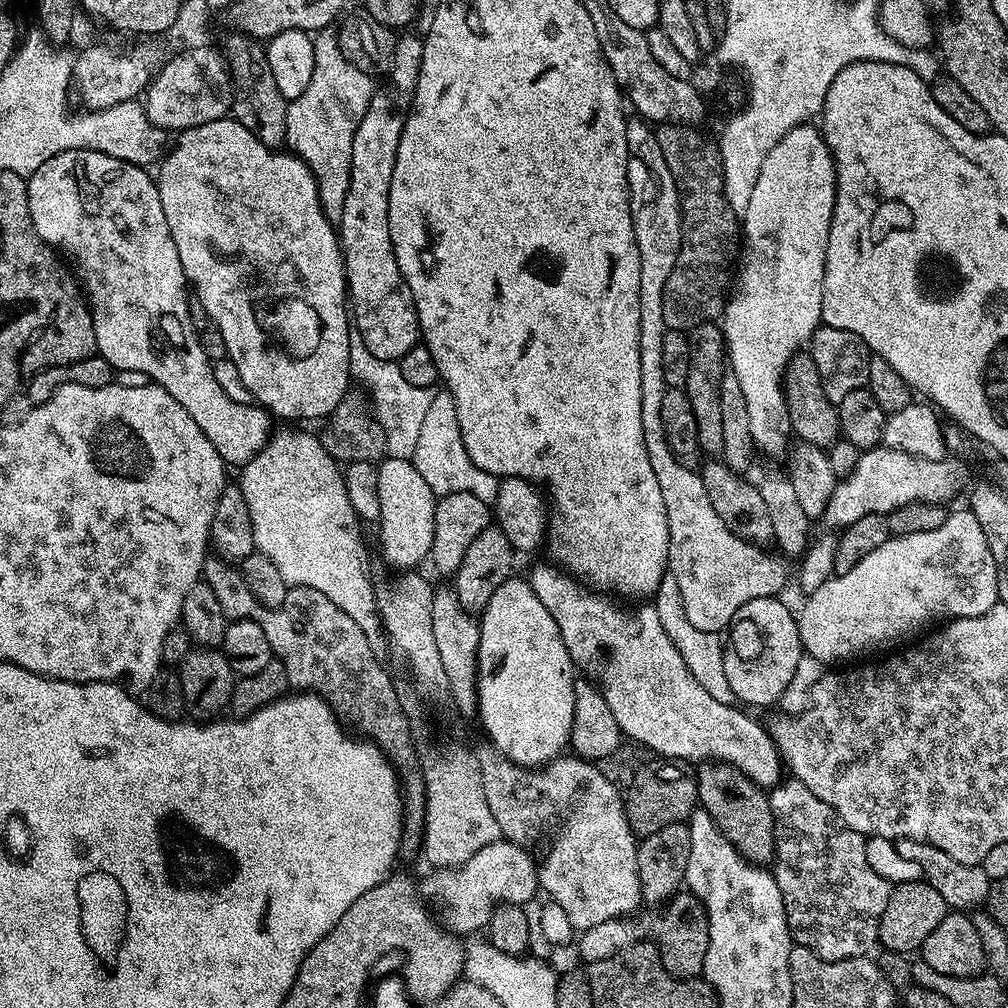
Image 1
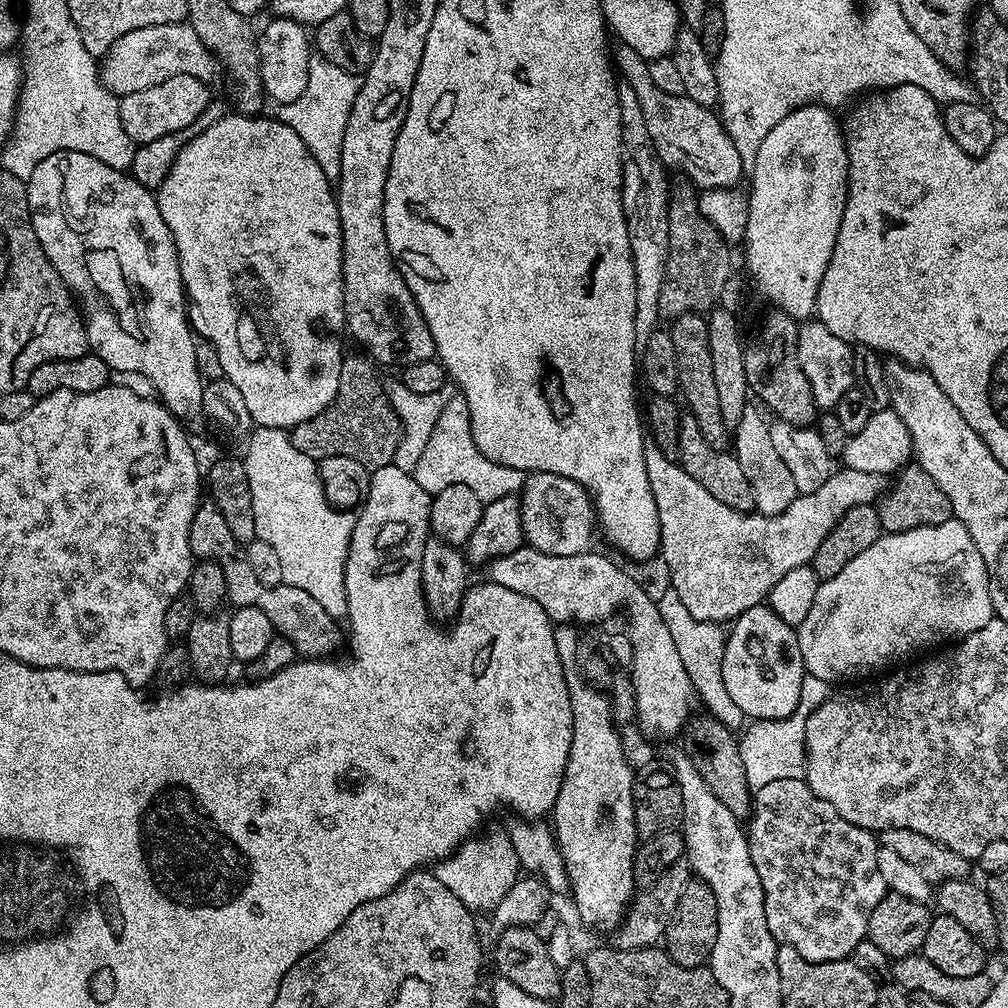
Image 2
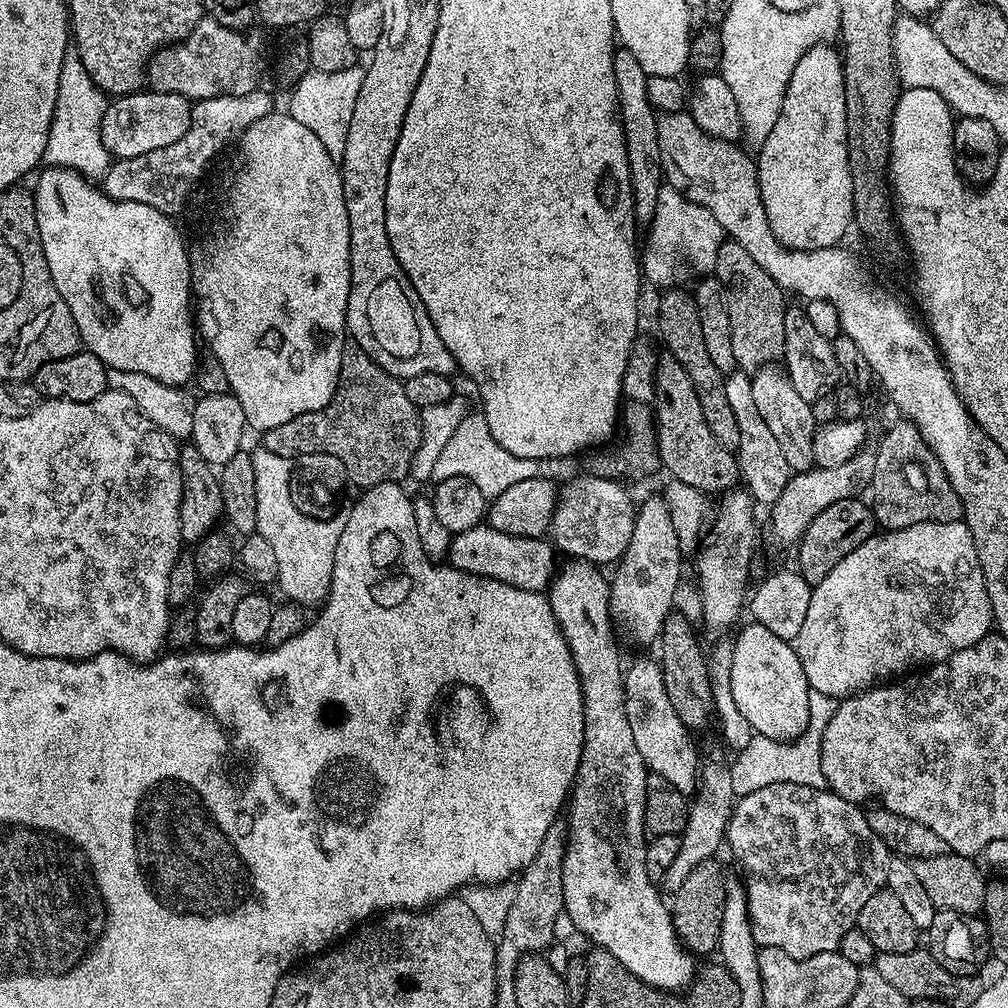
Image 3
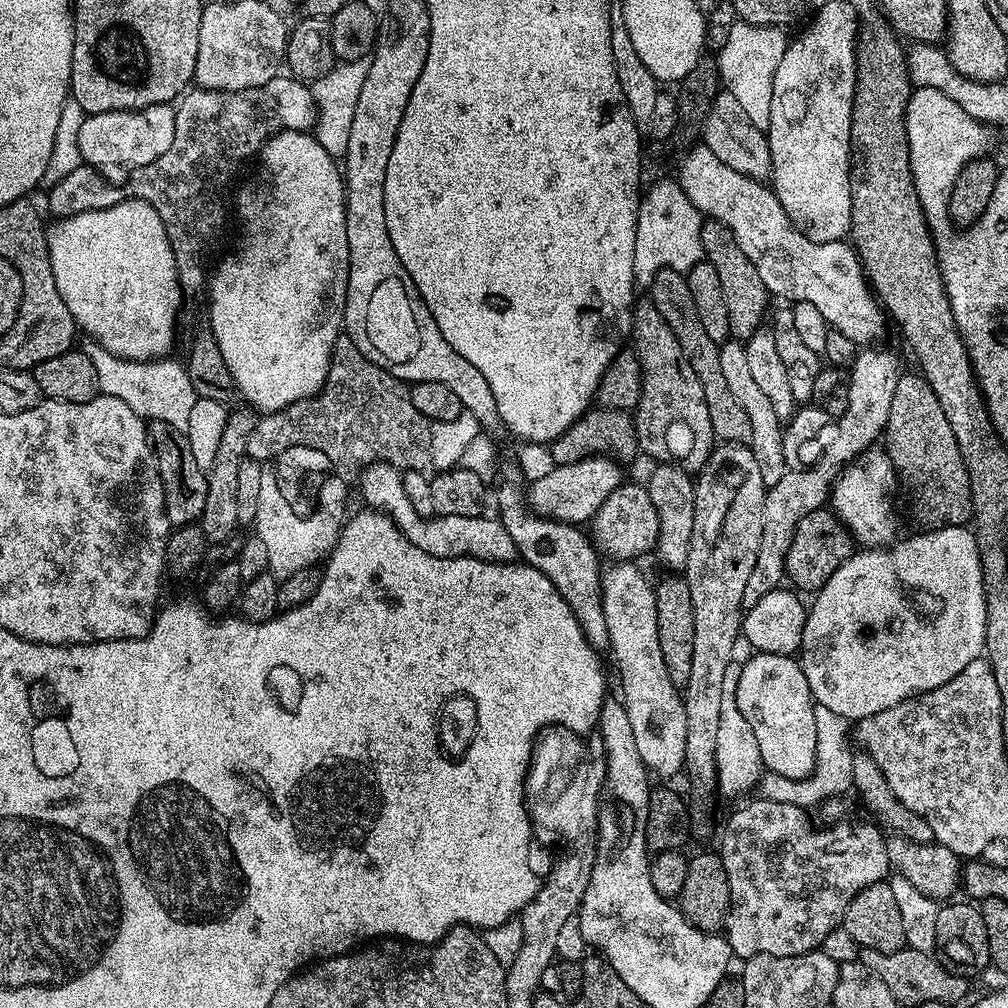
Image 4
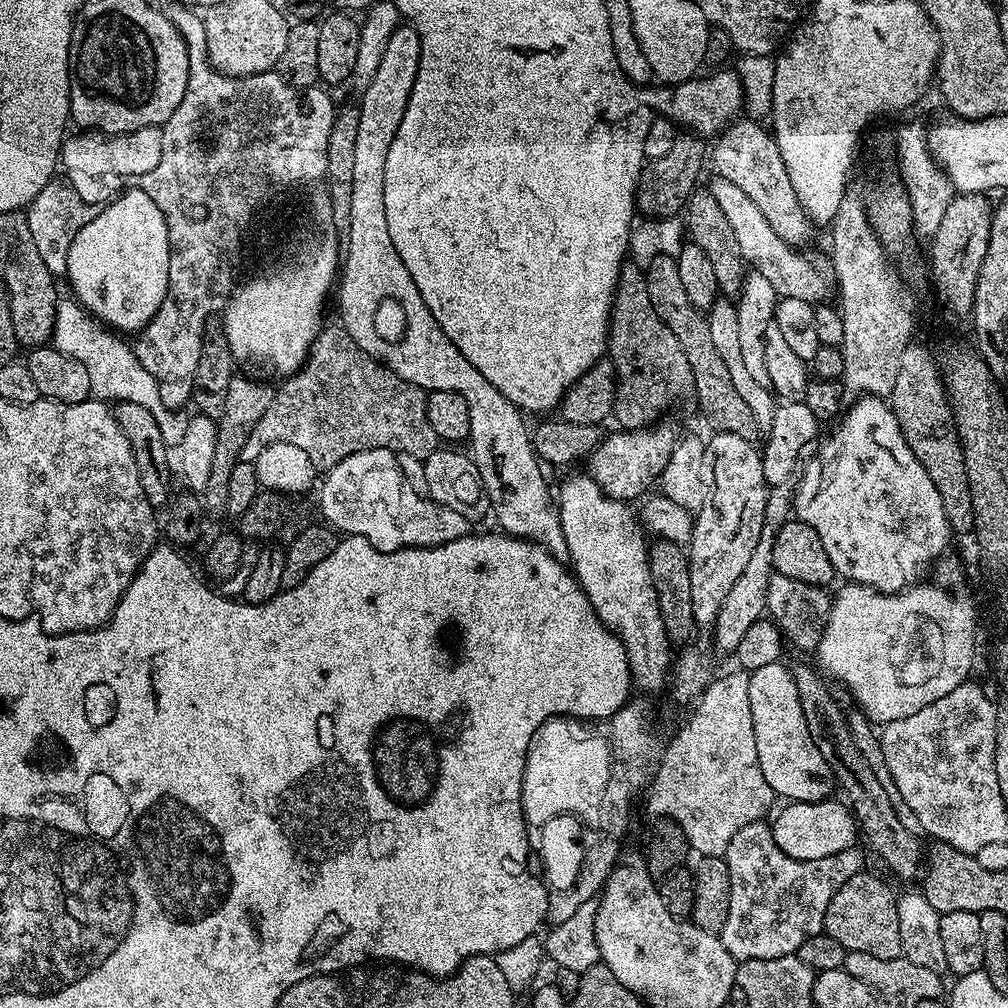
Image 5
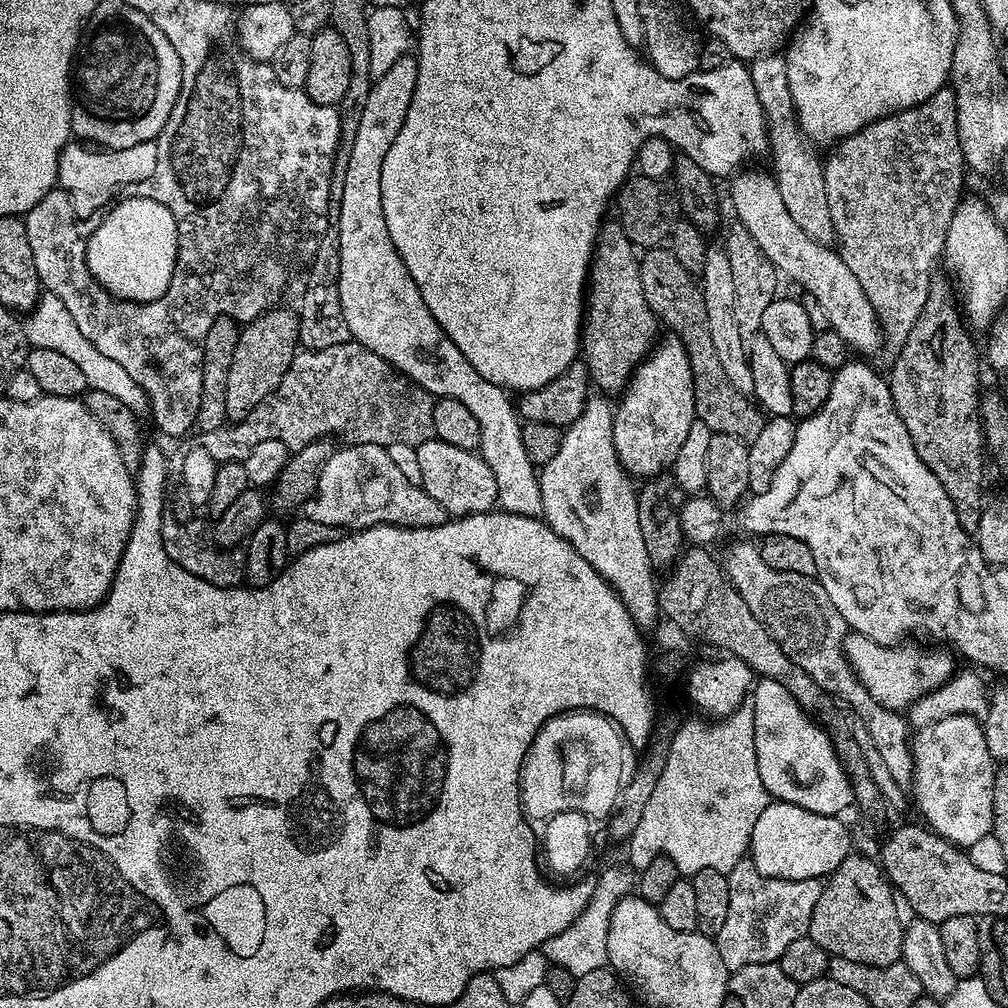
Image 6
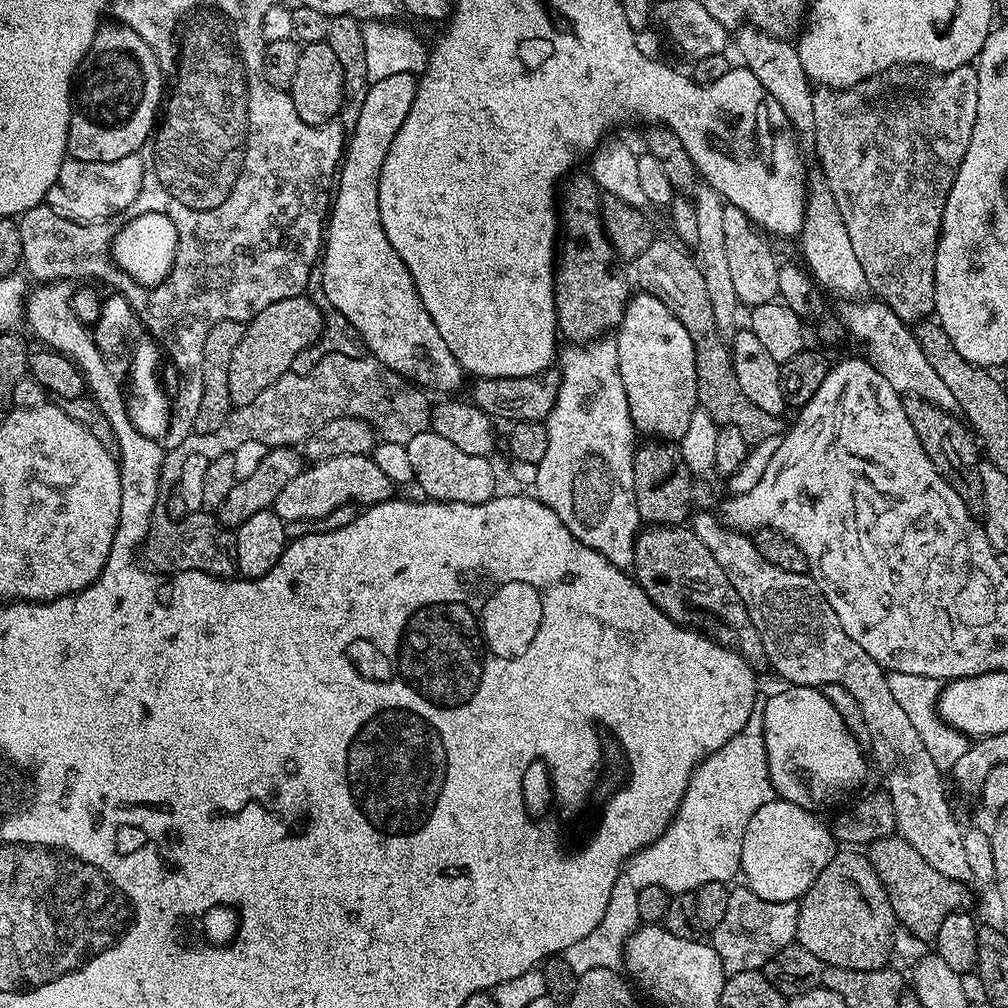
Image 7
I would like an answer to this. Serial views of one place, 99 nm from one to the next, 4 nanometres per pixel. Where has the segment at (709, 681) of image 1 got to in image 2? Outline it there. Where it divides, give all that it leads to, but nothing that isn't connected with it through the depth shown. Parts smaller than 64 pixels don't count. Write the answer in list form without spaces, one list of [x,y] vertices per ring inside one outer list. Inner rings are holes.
[[[670,586],[665,587],[665,592],[658,596],[662,622],[670,629],[670,638],[674,638],[674,646],[678,646],[678,654],[682,657],[682,664],[690,674],[692,688],[695,689],[699,701],[705,704],[707,711],[721,720],[728,728],[740,730],[745,727],[746,717],[742,710],[730,698],[726,690],[726,682],[722,682],[722,654],[726,632],[721,625],[702,622],[686,610],[682,598],[678,598],[678,590]]]

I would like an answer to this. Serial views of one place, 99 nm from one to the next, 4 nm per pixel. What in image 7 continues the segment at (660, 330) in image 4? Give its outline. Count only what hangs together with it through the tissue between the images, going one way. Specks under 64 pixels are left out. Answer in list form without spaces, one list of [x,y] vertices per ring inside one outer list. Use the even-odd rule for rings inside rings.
[[[573,171],[562,188],[562,243],[558,248],[556,268],[556,327],[559,335],[563,339],[565,336],[572,344],[587,344],[619,329],[630,299],[628,280],[620,273],[621,265],[604,229],[604,219],[600,213],[602,190],[587,171],[580,171]]]

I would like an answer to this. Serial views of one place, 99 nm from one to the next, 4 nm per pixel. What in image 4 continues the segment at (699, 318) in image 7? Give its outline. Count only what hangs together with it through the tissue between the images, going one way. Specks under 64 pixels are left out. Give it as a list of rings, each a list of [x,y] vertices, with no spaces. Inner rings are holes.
[[[662,268],[650,287],[650,299],[658,314],[666,318],[670,330],[674,330],[674,338],[678,338],[682,346],[682,354],[686,354],[690,366],[694,366],[694,374],[698,374],[698,382],[702,382],[702,394],[706,394],[706,410],[710,410],[710,426],[717,441],[748,445],[750,418],[746,418],[746,410],[742,410],[742,406],[738,406],[737,400],[734,399],[734,394],[730,394],[726,377],[722,375],[720,345],[706,334],[706,329],[698,318],[694,297],[690,295],[687,275],[678,270]]]

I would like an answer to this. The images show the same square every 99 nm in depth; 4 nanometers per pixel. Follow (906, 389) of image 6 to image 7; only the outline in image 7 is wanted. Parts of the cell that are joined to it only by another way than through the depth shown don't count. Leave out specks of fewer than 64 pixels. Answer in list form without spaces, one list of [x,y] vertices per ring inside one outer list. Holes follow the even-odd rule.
[[[906,396],[903,397],[903,402],[906,418],[910,418],[910,426],[914,426],[914,434],[918,434],[918,442],[922,442],[922,450],[926,450],[930,462],[934,462],[934,470],[938,470],[938,474],[942,474],[942,478],[950,482],[954,494],[958,494],[958,498],[966,502],[971,512],[983,513],[984,499],[980,477],[982,456],[978,451],[978,441],[968,424],[959,415],[943,412],[929,400],[923,400],[917,396]]]

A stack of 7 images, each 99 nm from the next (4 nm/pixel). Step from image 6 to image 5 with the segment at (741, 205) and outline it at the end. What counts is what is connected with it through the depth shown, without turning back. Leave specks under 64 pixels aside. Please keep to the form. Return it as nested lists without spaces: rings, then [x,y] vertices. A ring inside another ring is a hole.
[[[737,118],[715,137],[714,143],[716,145],[712,148],[712,164],[716,167],[715,175],[726,178],[726,182],[734,182],[734,186],[738,186],[738,190],[742,190],[742,194],[746,194],[746,198],[750,198],[754,202],[754,206],[758,206],[758,210],[762,210],[766,222],[770,222],[770,226],[774,226],[774,230],[787,244],[800,246],[800,243],[808,236],[810,221],[804,215],[794,194],[794,188],[790,186],[790,176],[786,174],[786,162],[782,162],[782,154],[778,154],[776,138],[771,131],[763,123],[751,118]]]

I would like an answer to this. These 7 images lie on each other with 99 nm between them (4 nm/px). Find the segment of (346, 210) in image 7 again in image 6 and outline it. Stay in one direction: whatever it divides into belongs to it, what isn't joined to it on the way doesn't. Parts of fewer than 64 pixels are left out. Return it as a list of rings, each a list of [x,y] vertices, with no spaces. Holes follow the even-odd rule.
[[[409,54],[398,58],[398,62],[394,62],[394,66],[390,66],[390,70],[386,70],[386,74],[382,74],[382,78],[374,81],[370,90],[370,96],[366,101],[366,106],[363,107],[362,122],[359,123],[358,132],[354,135],[352,144],[347,145],[346,148],[348,155],[346,155],[344,160],[346,164],[345,178],[339,181],[338,184],[338,204],[340,200],[340,209],[337,212],[335,209],[334,212],[334,226],[338,230],[338,246],[340,247],[338,294],[342,302],[342,318],[350,330],[352,339],[357,344],[366,346],[366,350],[374,350],[374,354],[378,354],[378,358],[382,358],[387,364],[393,364],[403,376],[407,376],[415,384],[422,386],[425,390],[432,393],[433,397],[449,396],[450,398],[458,398],[458,402],[464,403],[473,412],[475,420],[478,421],[478,430],[480,431],[480,446],[478,449],[480,457],[486,462],[486,466],[490,466],[490,471],[494,473],[494,482],[498,485],[498,498],[496,502],[499,511],[518,514],[519,516],[540,518],[544,515],[544,507],[542,506],[542,490],[540,489],[538,468],[537,465],[530,462],[529,456],[526,455],[526,449],[522,446],[522,421],[513,397],[505,389],[499,388],[494,382],[482,378],[482,374],[478,374],[478,370],[474,370],[474,366],[470,366],[470,362],[466,362],[462,350],[458,350],[458,346],[454,346],[454,342],[450,342],[450,338],[442,330],[442,326],[438,326],[434,314],[430,314],[426,302],[422,302],[422,294],[418,290],[414,278],[410,278],[410,270],[406,270],[406,262],[402,262],[398,250],[394,250],[394,242],[390,242],[390,230],[386,230],[386,218],[382,214],[382,162],[386,162],[386,150],[390,150],[390,145],[394,143],[394,138],[398,138],[398,130],[402,130],[402,122],[406,122],[406,110],[410,110],[410,98],[414,98],[414,86],[418,86],[418,62],[415,55]]]

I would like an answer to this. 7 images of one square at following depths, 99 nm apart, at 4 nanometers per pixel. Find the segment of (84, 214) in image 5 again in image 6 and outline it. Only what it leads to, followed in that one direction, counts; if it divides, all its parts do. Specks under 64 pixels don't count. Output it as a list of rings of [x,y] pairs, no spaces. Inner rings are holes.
[[[61,188],[49,191],[23,217],[41,287],[60,298],[81,335],[89,339],[106,358],[116,362],[116,356],[112,356],[112,307],[116,302],[102,287],[97,287],[96,292],[90,294],[94,281],[85,261],[89,238],[102,220],[103,217],[98,214],[79,217],[68,194]]]

